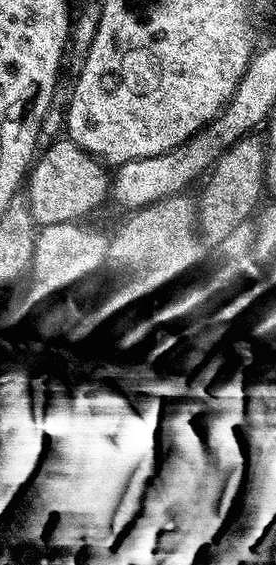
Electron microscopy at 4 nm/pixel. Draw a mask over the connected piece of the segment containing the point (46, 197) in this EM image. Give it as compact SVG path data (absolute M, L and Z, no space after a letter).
M60 138L49 145L34 161L25 182L25 195L36 225L69 224L87 218L83 216L89 215L106 196L108 199L109 172L106 170L96 157L77 147L70 138Z

